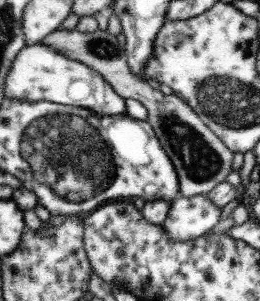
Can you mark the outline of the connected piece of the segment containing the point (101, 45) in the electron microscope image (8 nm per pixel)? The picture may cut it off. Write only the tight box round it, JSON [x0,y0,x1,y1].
[39,29,233,196]

